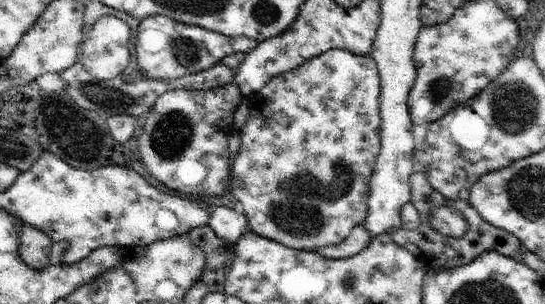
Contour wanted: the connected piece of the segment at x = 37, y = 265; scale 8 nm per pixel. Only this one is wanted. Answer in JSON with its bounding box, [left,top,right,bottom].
[18,225,54,271]

